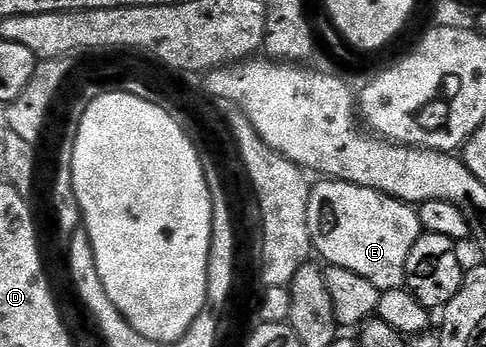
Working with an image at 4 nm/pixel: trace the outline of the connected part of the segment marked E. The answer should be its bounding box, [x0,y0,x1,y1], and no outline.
[308,178,422,289]

